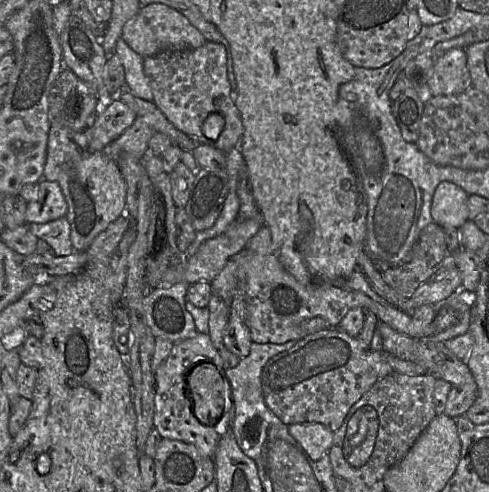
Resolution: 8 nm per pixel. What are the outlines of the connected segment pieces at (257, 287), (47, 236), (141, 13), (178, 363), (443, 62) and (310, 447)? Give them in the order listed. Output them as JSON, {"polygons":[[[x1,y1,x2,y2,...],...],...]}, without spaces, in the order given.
{"polygons":[[[264,224,247,242,244,249,252,253,248,263,246,286,246,325,252,342,260,344,284,344,302,339,300,325,305,320,321,317,331,328,337,328,353,308,373,312,393,330,413,337,431,337,457,323,459,314,449,306,442,306,430,323,414,320,410,313,402,311,377,295,364,275,357,269,347,278,337,282,313,282,302,284,285,270,272,246,271,232]],[[65,216,46,223,27,225,33,235,45,241,52,248,54,256,69,256,74,252,70,242,70,225]],[[162,3,142,6,124,25,122,39,142,57,152,56,164,50,195,49,207,41,183,14]],[[198,332,194,337,192,338,188,338,185,340,181,340,178,342,173,343,173,347,171,349,171,352,169,354,169,356,167,357,166,361,161,364,158,369,155,372,155,394,154,394,154,403,155,403,155,412,154,412,154,418,153,418,153,423,154,423,154,427,157,429,157,431,159,432,159,434,161,435,162,438,165,439,170,439,170,440,177,440,177,441,182,441,188,444,192,444,194,445,201,454,203,454,206,457,209,458,213,458,217,445,218,445,218,441,219,439,225,435,226,433,231,431,231,422,232,422,232,417,233,417,233,404,232,404,232,410,230,412,228,412,225,416,222,416,222,418,220,419,220,421,214,426,207,426,202,424,194,415,193,410,192,410,192,402,191,402,191,393,190,393,190,388,189,388,189,379,190,376,193,372,193,370,197,367,200,366,202,364,212,364,214,365,221,373,222,377,223,375,225,376,225,370,223,369,222,366,222,359,219,355,218,350,214,347,214,345,211,342,210,336,208,334,203,334]],[[453,48,435,62,427,81,433,96,457,95,472,87,464,48]],[[320,423,292,424,288,431,314,461,328,454,333,444,334,433]]]}

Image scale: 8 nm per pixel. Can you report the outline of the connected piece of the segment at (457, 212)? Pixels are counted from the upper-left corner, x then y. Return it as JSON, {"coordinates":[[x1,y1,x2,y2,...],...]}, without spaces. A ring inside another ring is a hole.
{"coordinates":[[441,182,433,195,431,216,433,223,443,230,460,229,468,221,468,194,452,182]]}

